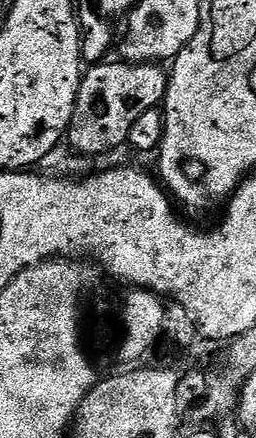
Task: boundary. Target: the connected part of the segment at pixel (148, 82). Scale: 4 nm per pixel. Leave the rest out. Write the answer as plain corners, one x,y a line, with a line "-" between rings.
96,63
80,78
80,90
76,96
76,110
68,124
67,144
72,144
80,153
96,157
108,153
119,145
127,146
131,128
136,120
151,109
157,108
169,96
168,77
159,64
108,65

